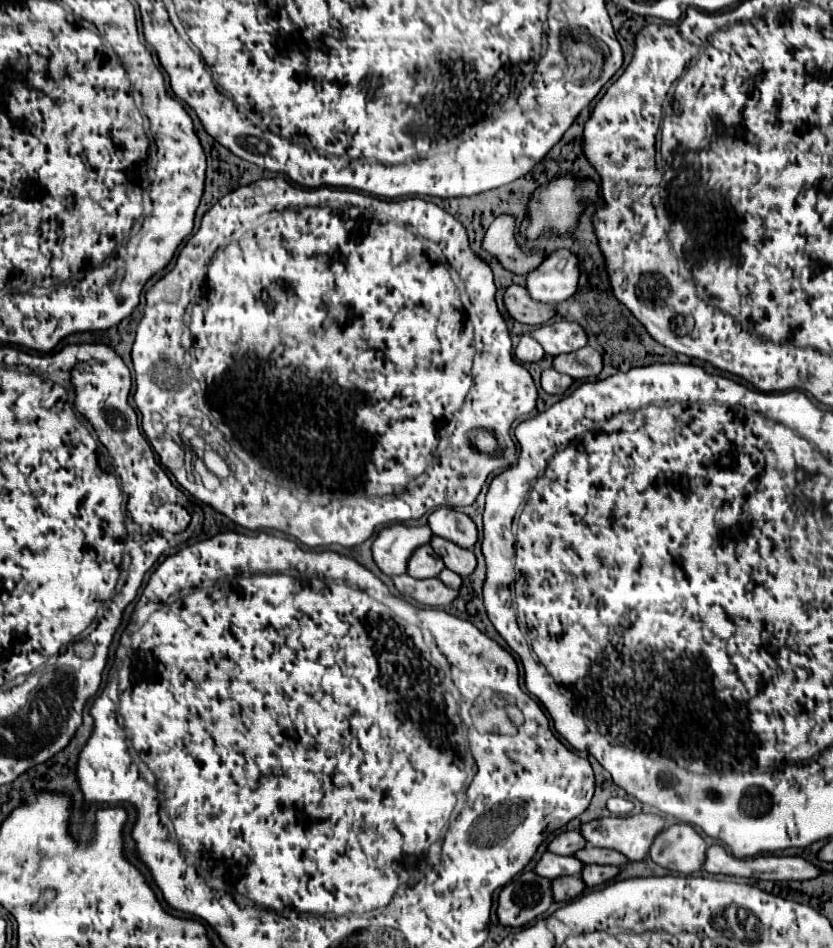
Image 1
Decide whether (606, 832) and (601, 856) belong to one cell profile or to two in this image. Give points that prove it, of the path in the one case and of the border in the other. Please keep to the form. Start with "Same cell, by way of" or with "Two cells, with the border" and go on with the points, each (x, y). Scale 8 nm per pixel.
Two cells, with the border (588, 844), (591, 844), (595, 847), (614, 849), (615, 851), (619, 851), (619, 853), (626, 855), (627, 859), (630, 862)

